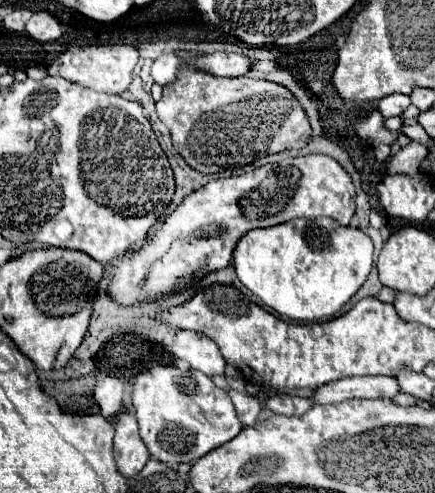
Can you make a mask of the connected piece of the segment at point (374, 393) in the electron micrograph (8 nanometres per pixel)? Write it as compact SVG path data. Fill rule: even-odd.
M362 376L342 378L320 386L312 400L316 404L336 404L350 398L394 398L400 394L398 380L390 376Z

